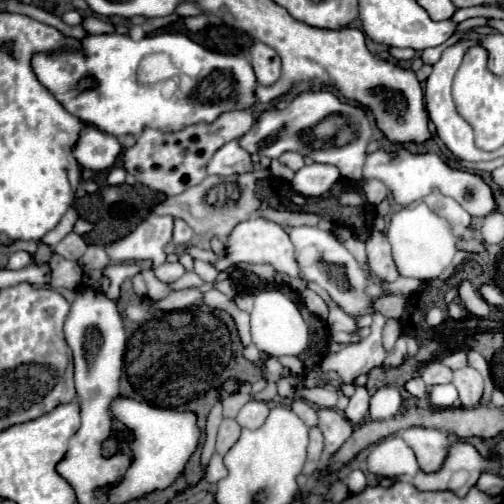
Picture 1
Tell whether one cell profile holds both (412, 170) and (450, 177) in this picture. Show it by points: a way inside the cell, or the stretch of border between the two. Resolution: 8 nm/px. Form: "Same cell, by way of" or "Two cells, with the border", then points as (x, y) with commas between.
Same cell, by way of (430, 176)

